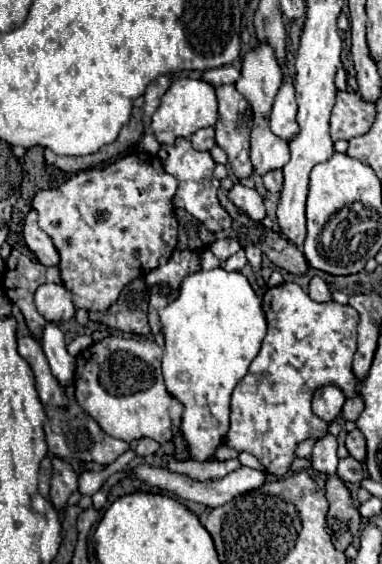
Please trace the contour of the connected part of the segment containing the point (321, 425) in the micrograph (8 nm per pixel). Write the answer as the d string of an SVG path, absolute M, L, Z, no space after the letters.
M281 283L281 285L277 285L277 287L269 287L269 289L263 293L263 311L265 311L265 317L267 317L267 335L265 335L265 339L263 339L263 345L261 345L259 355L257 355L257 357L251 361L251 365L249 365L249 373L237 383L237 387L235 387L235 391L233 391L233 397L231 397L231 425L229 425L229 431L227 431L227 437L225 437L225 445L231 447L231 449L237 449L237 451L253 453L253 455L259 459L259 463L265 467L267 473L277 475L277 477L283 477L283 475L287 475L287 471L289 471L293 459L297 457L297 455L295 455L297 445L299 445L301 441L309 439L309 437L311 437L311 439L321 439L321 437L327 433L327 427L329 427L329 425L327 425L323 419L315 417L313 411L311 411L311 399L313 399L315 391L321 389L321 387L325 387L325 385L333 384L339 387L345 395L353 397L353 393L355 393L355 389L357 389L356 384L358 380L353 371L351 371L351 363L353 363L355 349L357 349L357 323L359 323L359 313L357 313L353 307L349 307L349 305L339 305L339 303L335 303L335 301L317 303L317 301L313 301L297 283Z

